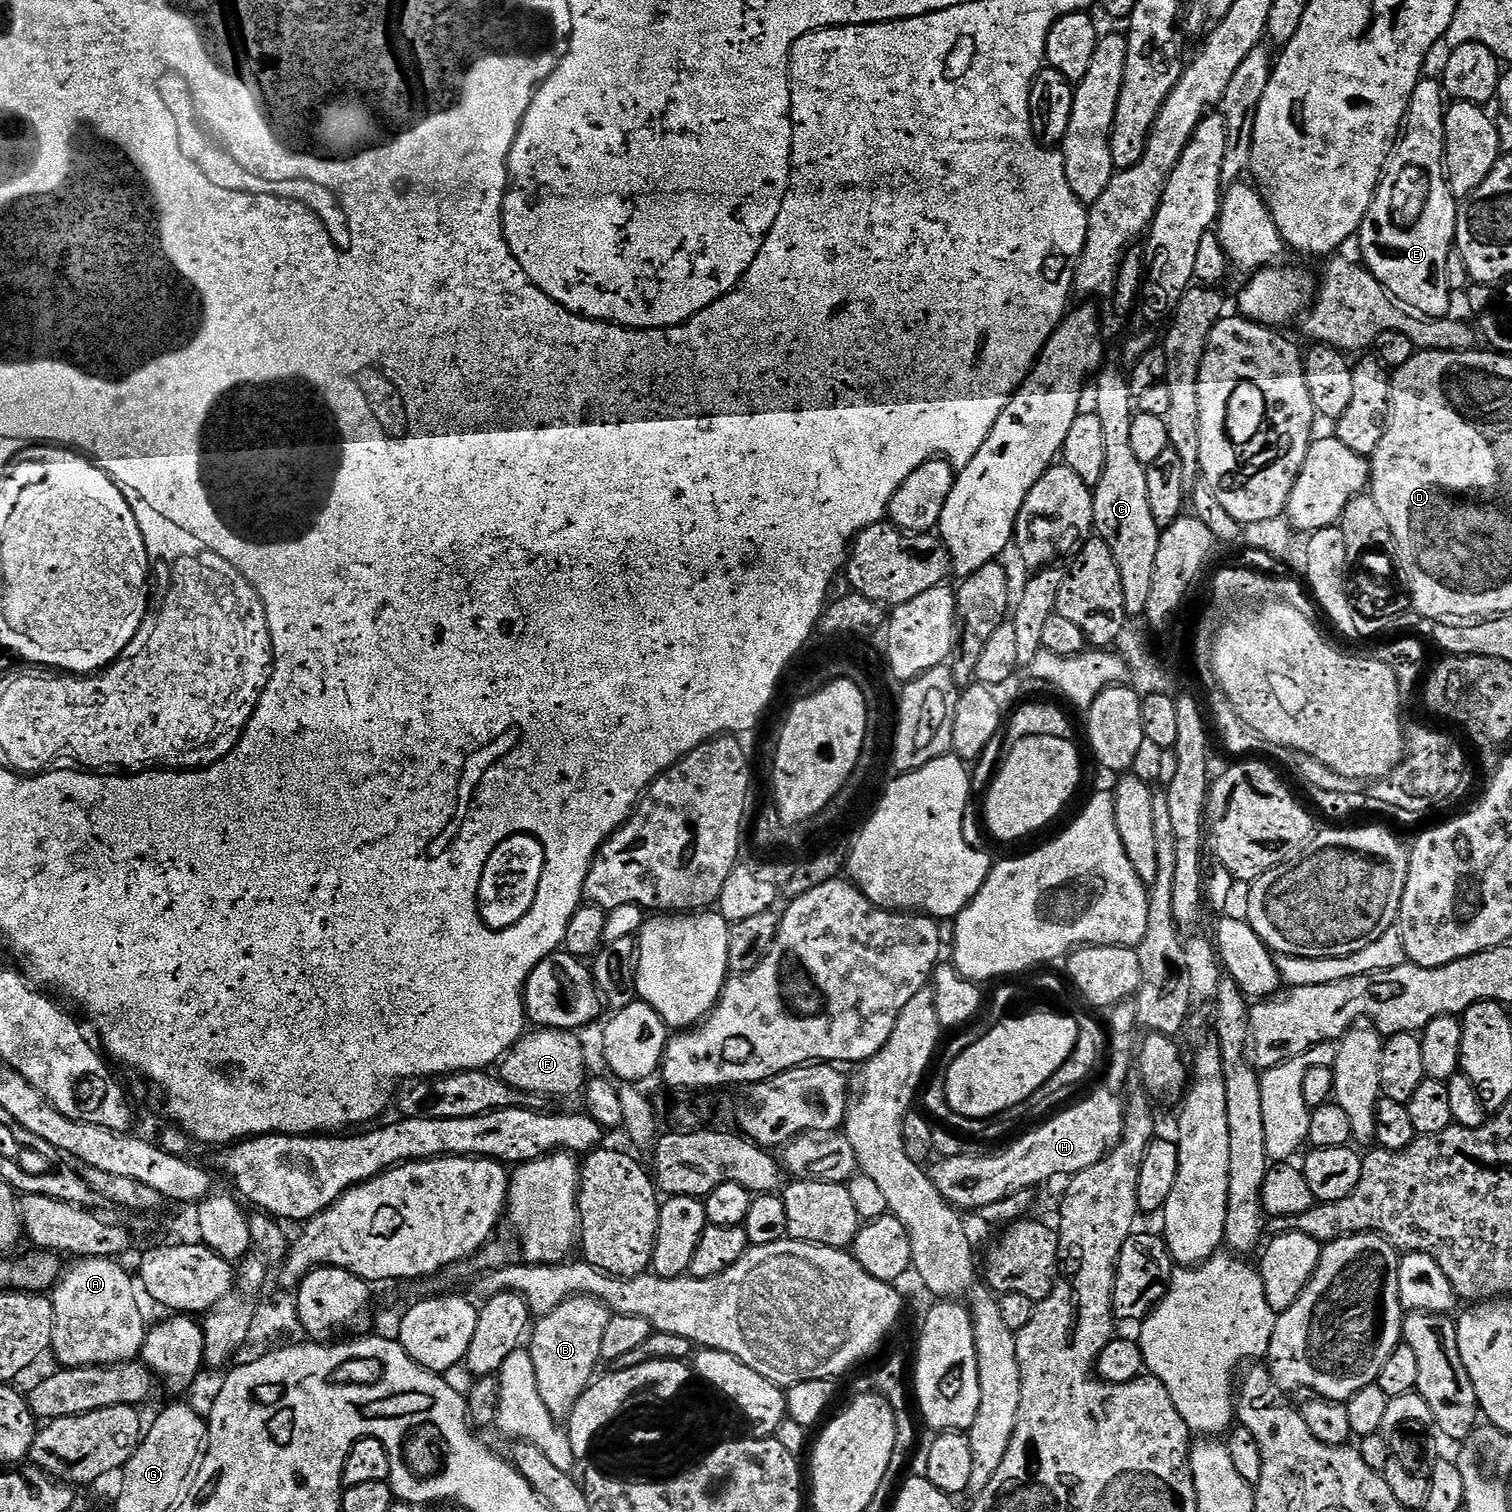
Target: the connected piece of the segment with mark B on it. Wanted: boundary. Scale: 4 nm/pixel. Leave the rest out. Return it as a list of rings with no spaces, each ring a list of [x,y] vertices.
[[[575,1296],[562,1306],[550,1310],[550,1314],[539,1317],[531,1329],[530,1351],[538,1391],[546,1404],[546,1410],[557,1422],[567,1421],[578,1398],[597,1375],[596,1367],[601,1367],[602,1334],[606,1331],[609,1315],[607,1306],[601,1300],[592,1296]]]

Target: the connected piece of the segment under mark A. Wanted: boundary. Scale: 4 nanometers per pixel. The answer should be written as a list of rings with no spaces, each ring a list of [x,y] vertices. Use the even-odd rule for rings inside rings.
[[[80,1258],[73,1264],[76,1265],[61,1275],[56,1287],[50,1292],[54,1310],[54,1334],[50,1352],[56,1355],[57,1365],[65,1368],[104,1368],[107,1364],[125,1364],[127,1360],[137,1359],[144,1345],[146,1323],[140,1313],[140,1304],[136,1301],[137,1285],[133,1273],[131,1276],[120,1262],[112,1258]]]

